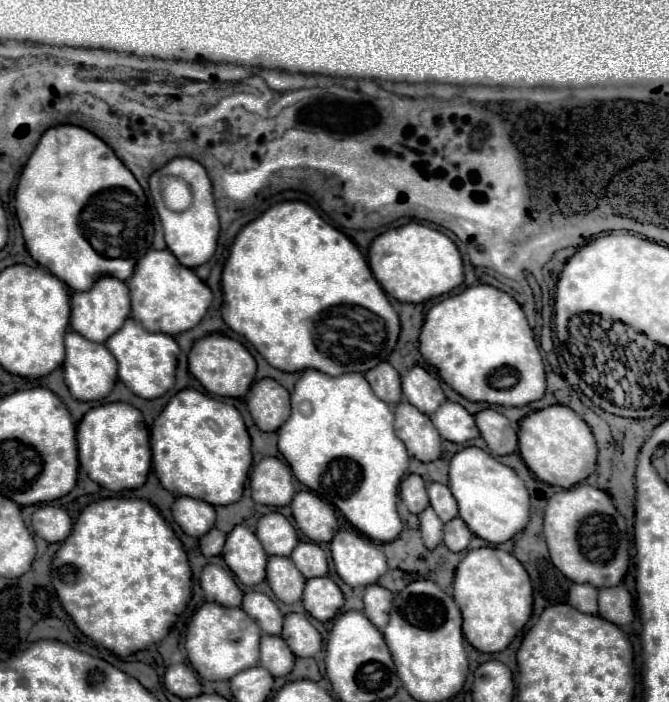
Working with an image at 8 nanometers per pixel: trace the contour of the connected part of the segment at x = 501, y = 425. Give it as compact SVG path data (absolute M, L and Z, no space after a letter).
M487 408L487 410L481 410L479 414L475 414L475 422L477 422L477 428L479 428L483 440L487 442L489 450L495 456L513 454L517 450L515 432L511 430L509 420L503 414Z

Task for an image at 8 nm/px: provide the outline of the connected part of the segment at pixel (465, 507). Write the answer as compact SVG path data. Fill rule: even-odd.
M467 446L451 458L449 488L457 500L459 516L465 520L469 530L491 544L507 542L529 522L529 492L523 480L515 470L497 462L481 448Z

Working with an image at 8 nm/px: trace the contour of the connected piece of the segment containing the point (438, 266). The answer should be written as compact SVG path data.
M409 222L387 230L373 240L367 256L381 288L401 302L425 302L449 294L463 282L463 260L457 246L443 232L425 224Z

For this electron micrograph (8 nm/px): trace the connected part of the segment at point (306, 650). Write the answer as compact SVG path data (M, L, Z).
M295 612L285 616L281 638L285 638L293 654L301 658L315 656L323 646L321 634L315 630L315 626L303 614L295 614Z

